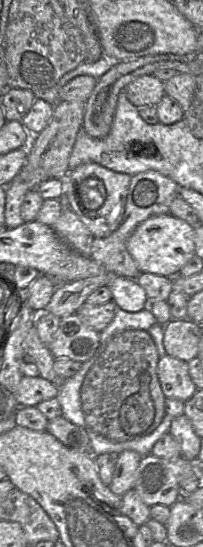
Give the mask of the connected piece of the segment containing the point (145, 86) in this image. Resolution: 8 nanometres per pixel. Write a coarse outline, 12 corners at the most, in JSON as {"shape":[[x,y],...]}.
{"shape":[[141,75],[124,89],[137,108],[156,106],[166,95],[164,82]]}

